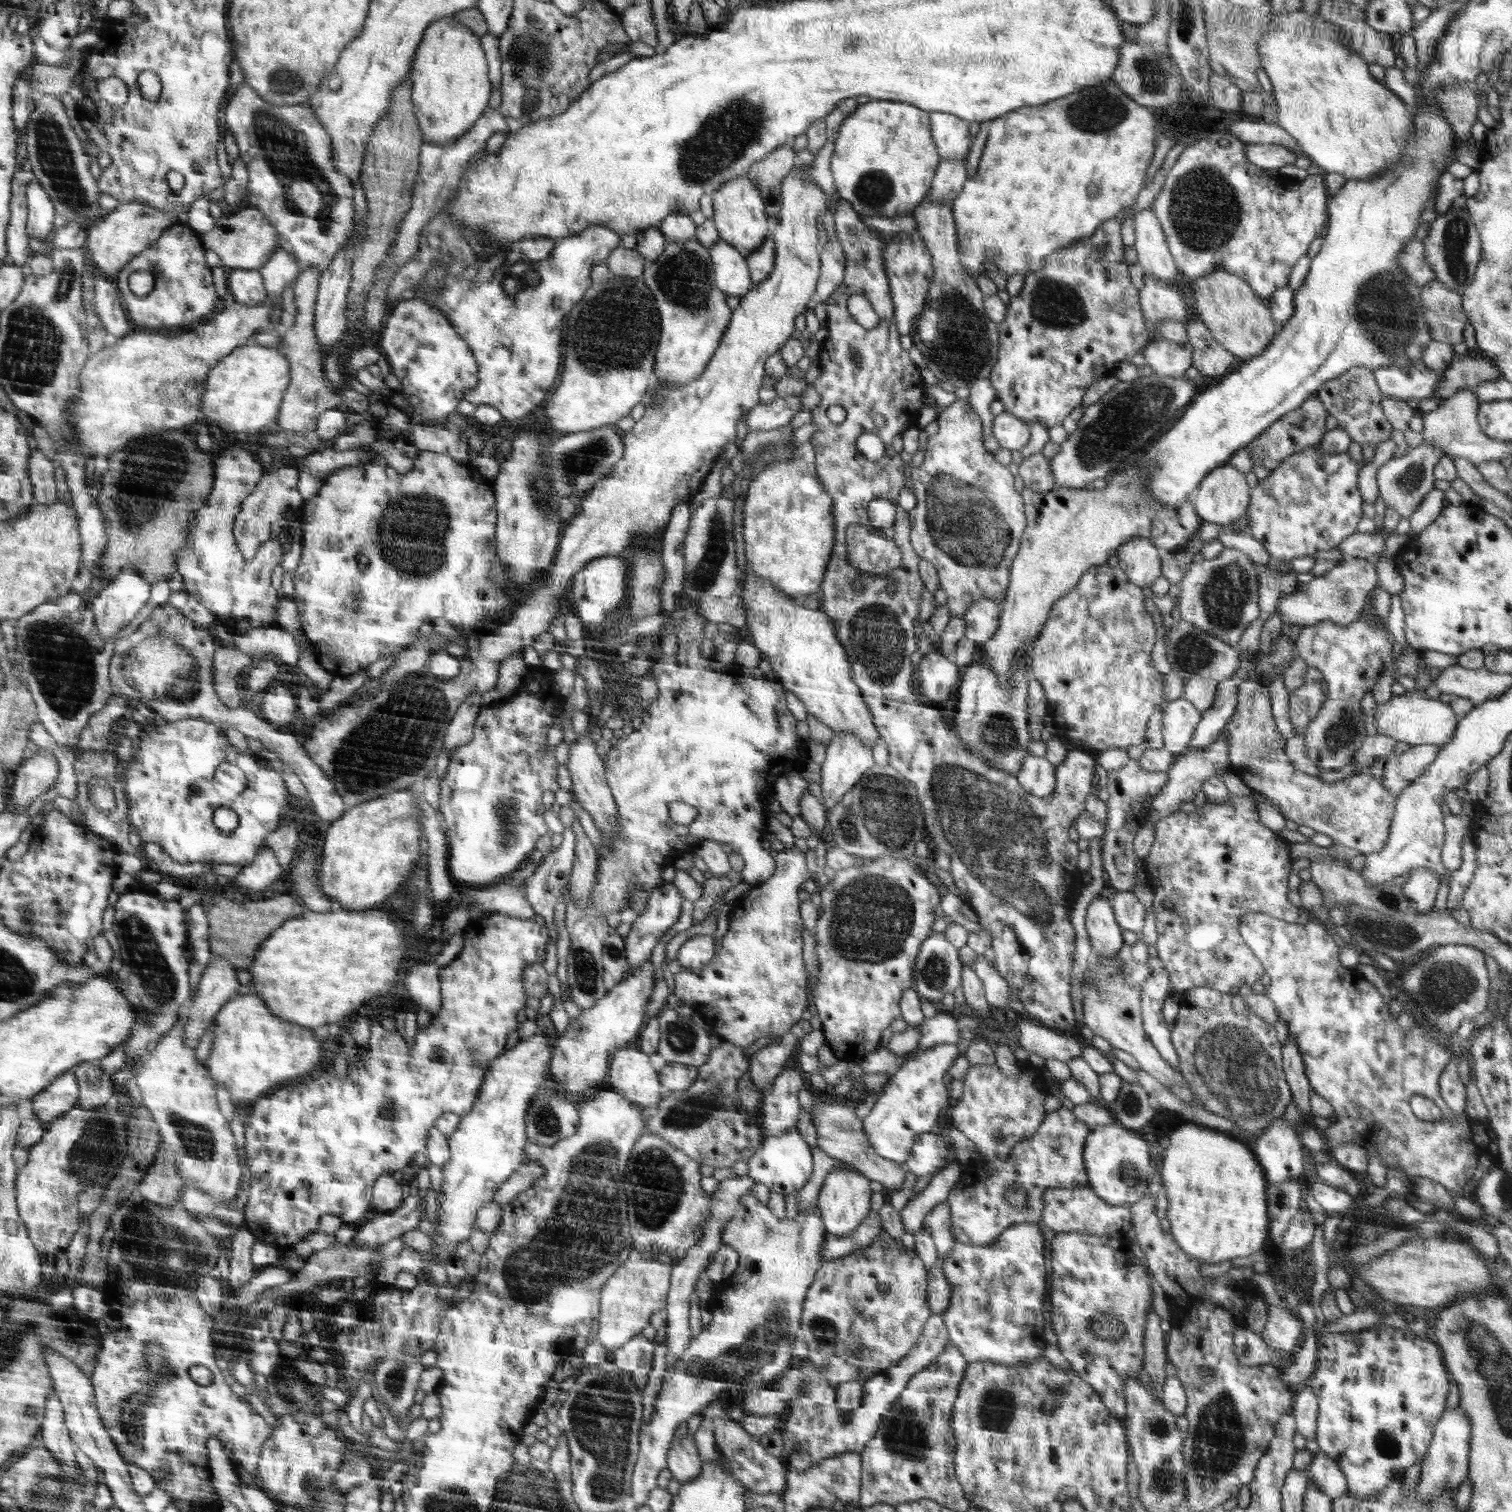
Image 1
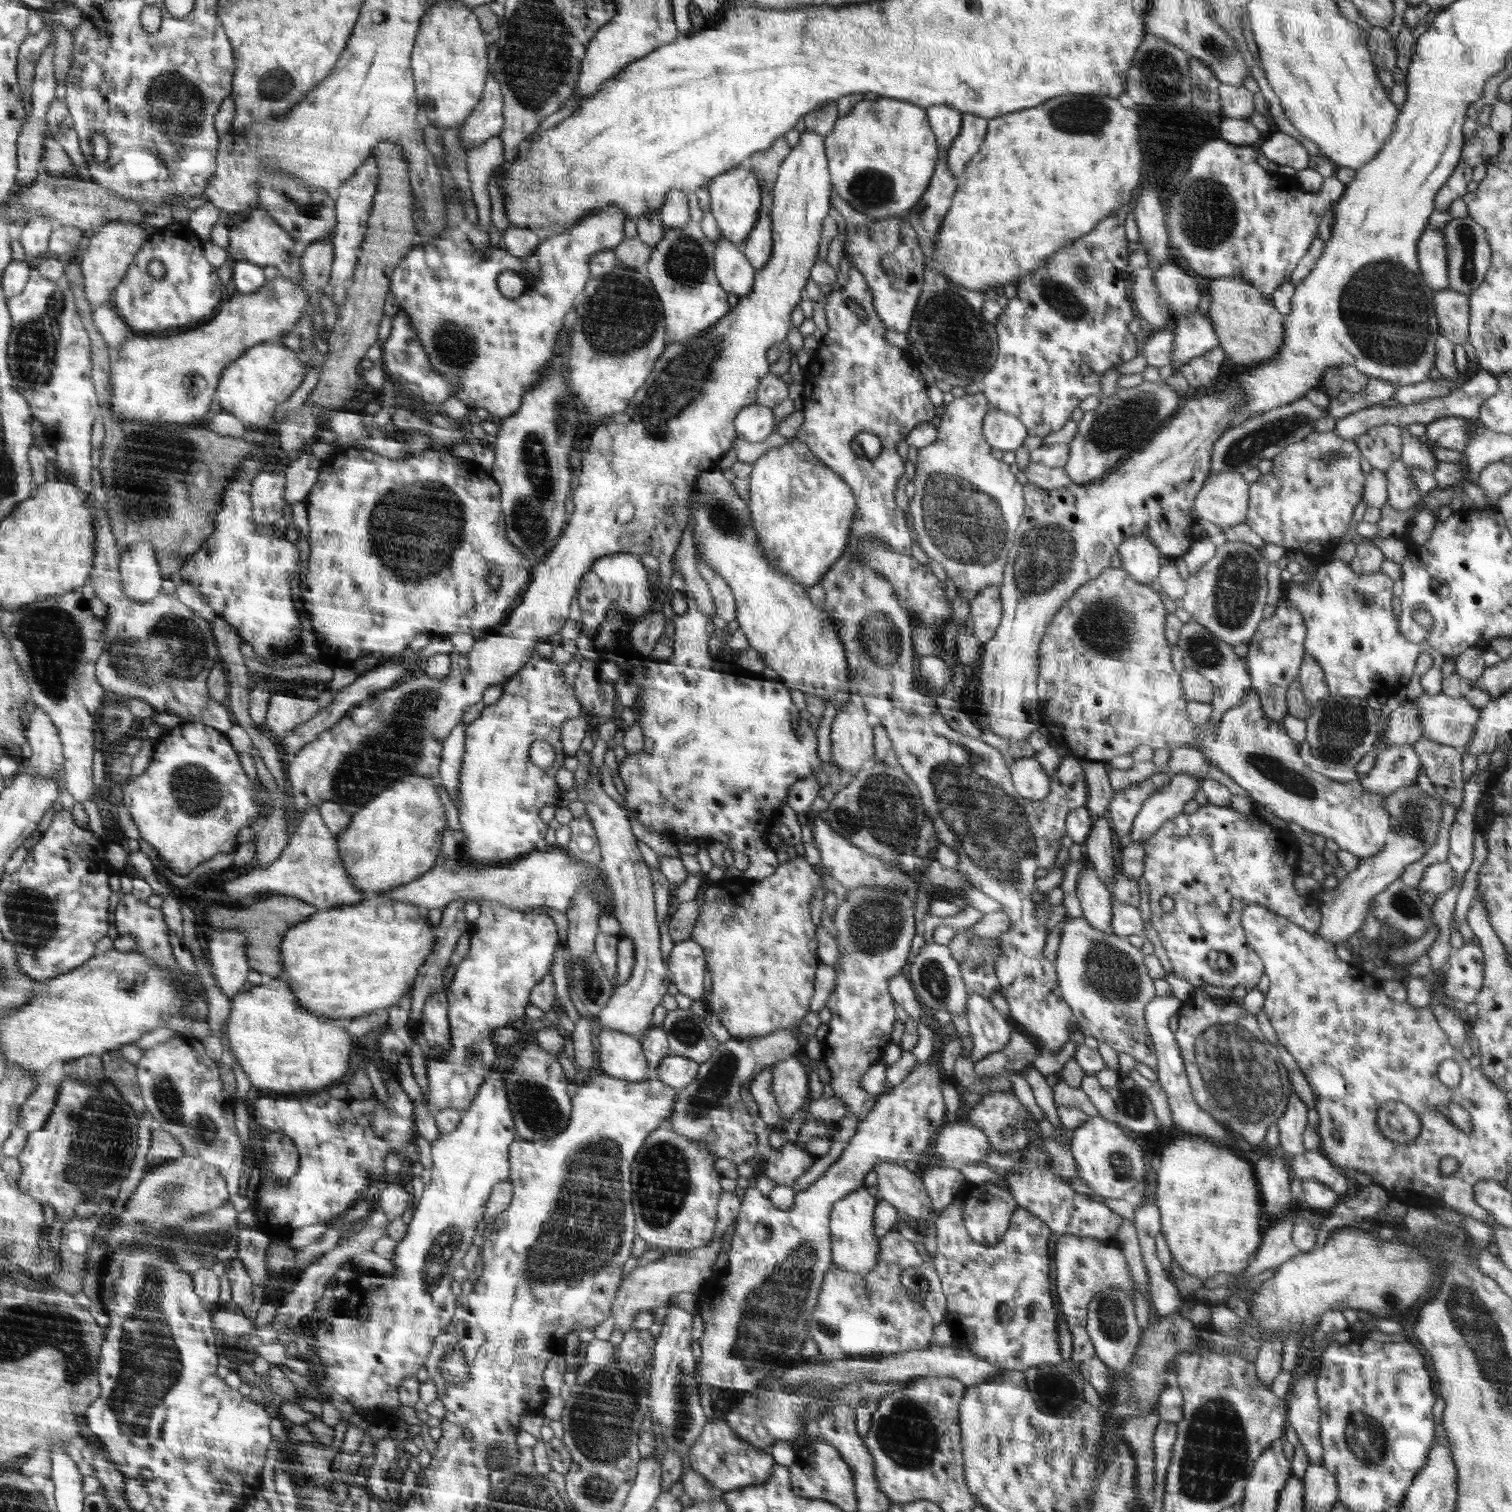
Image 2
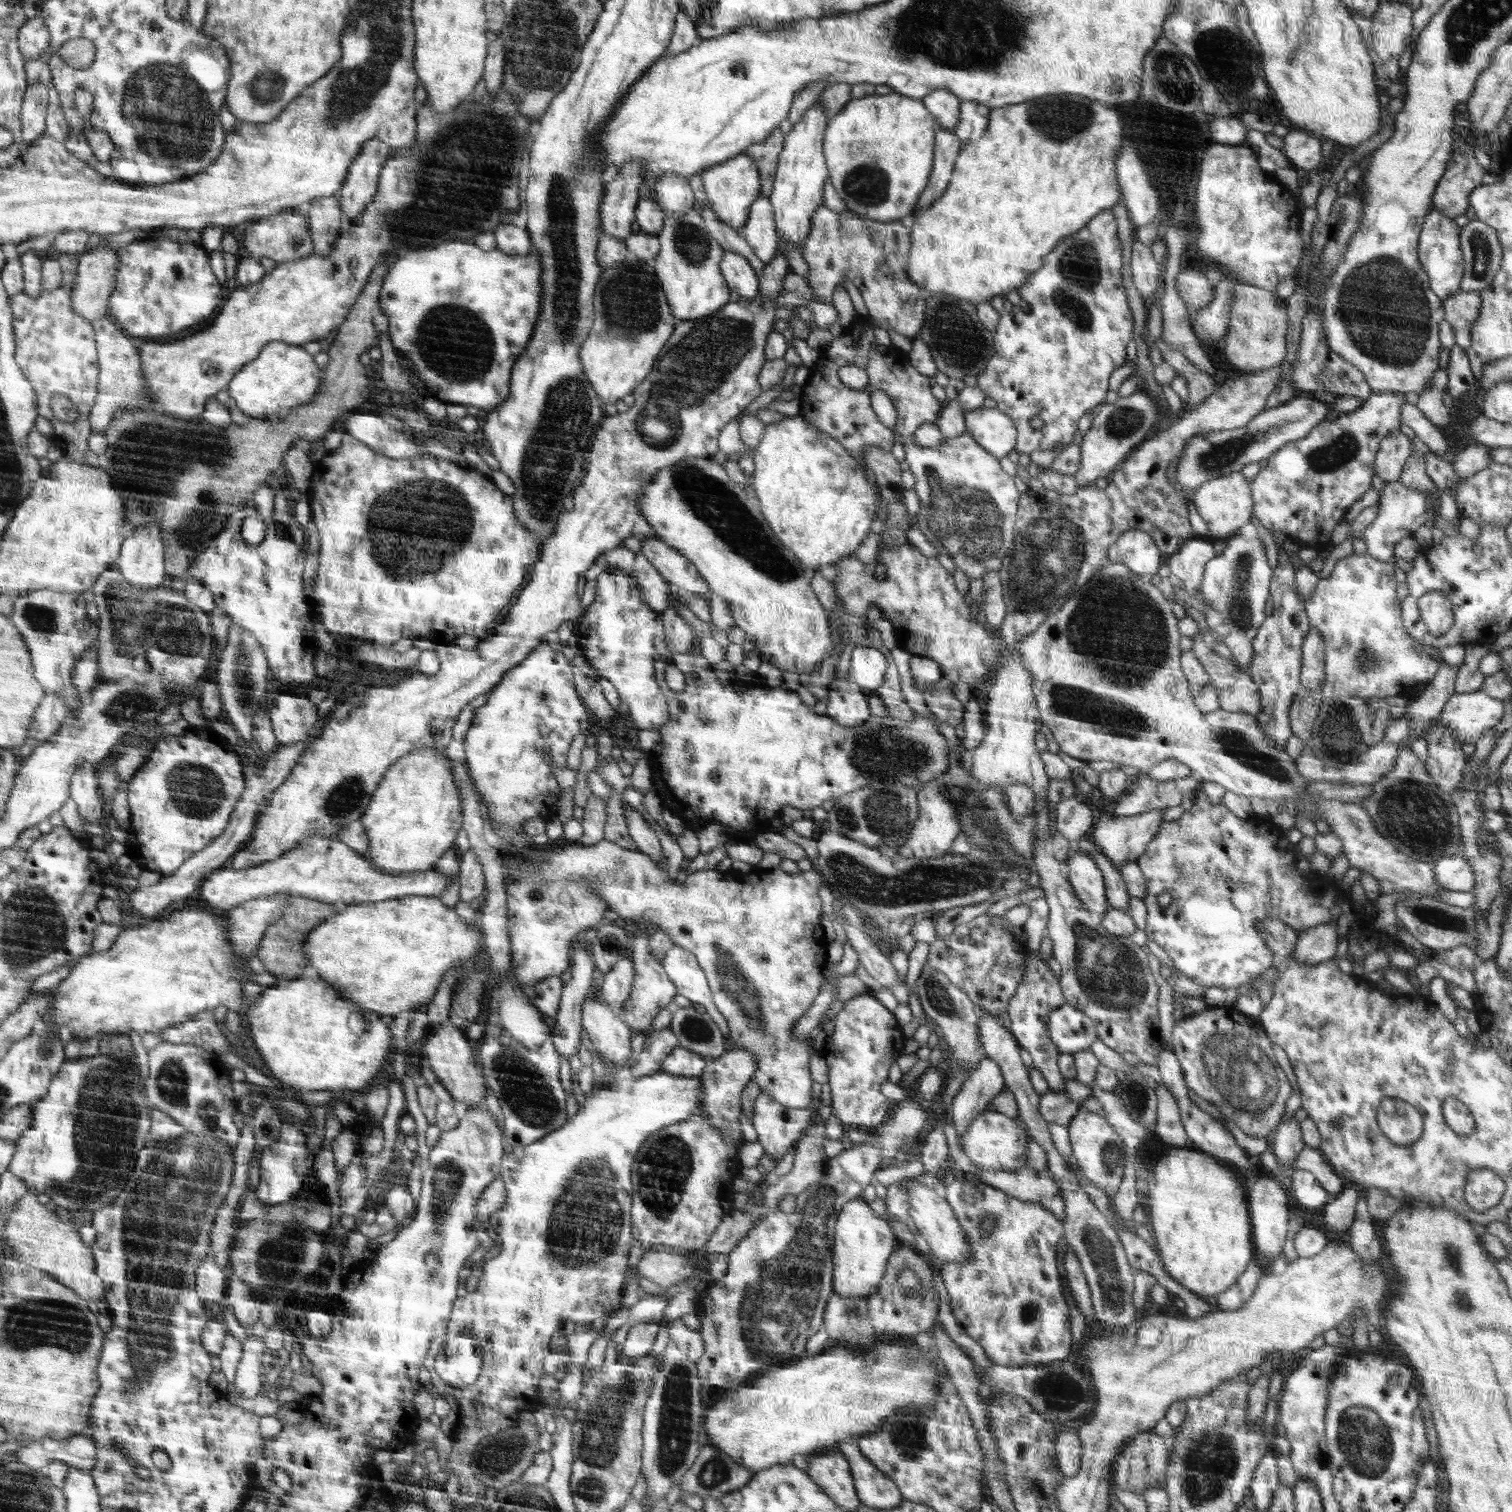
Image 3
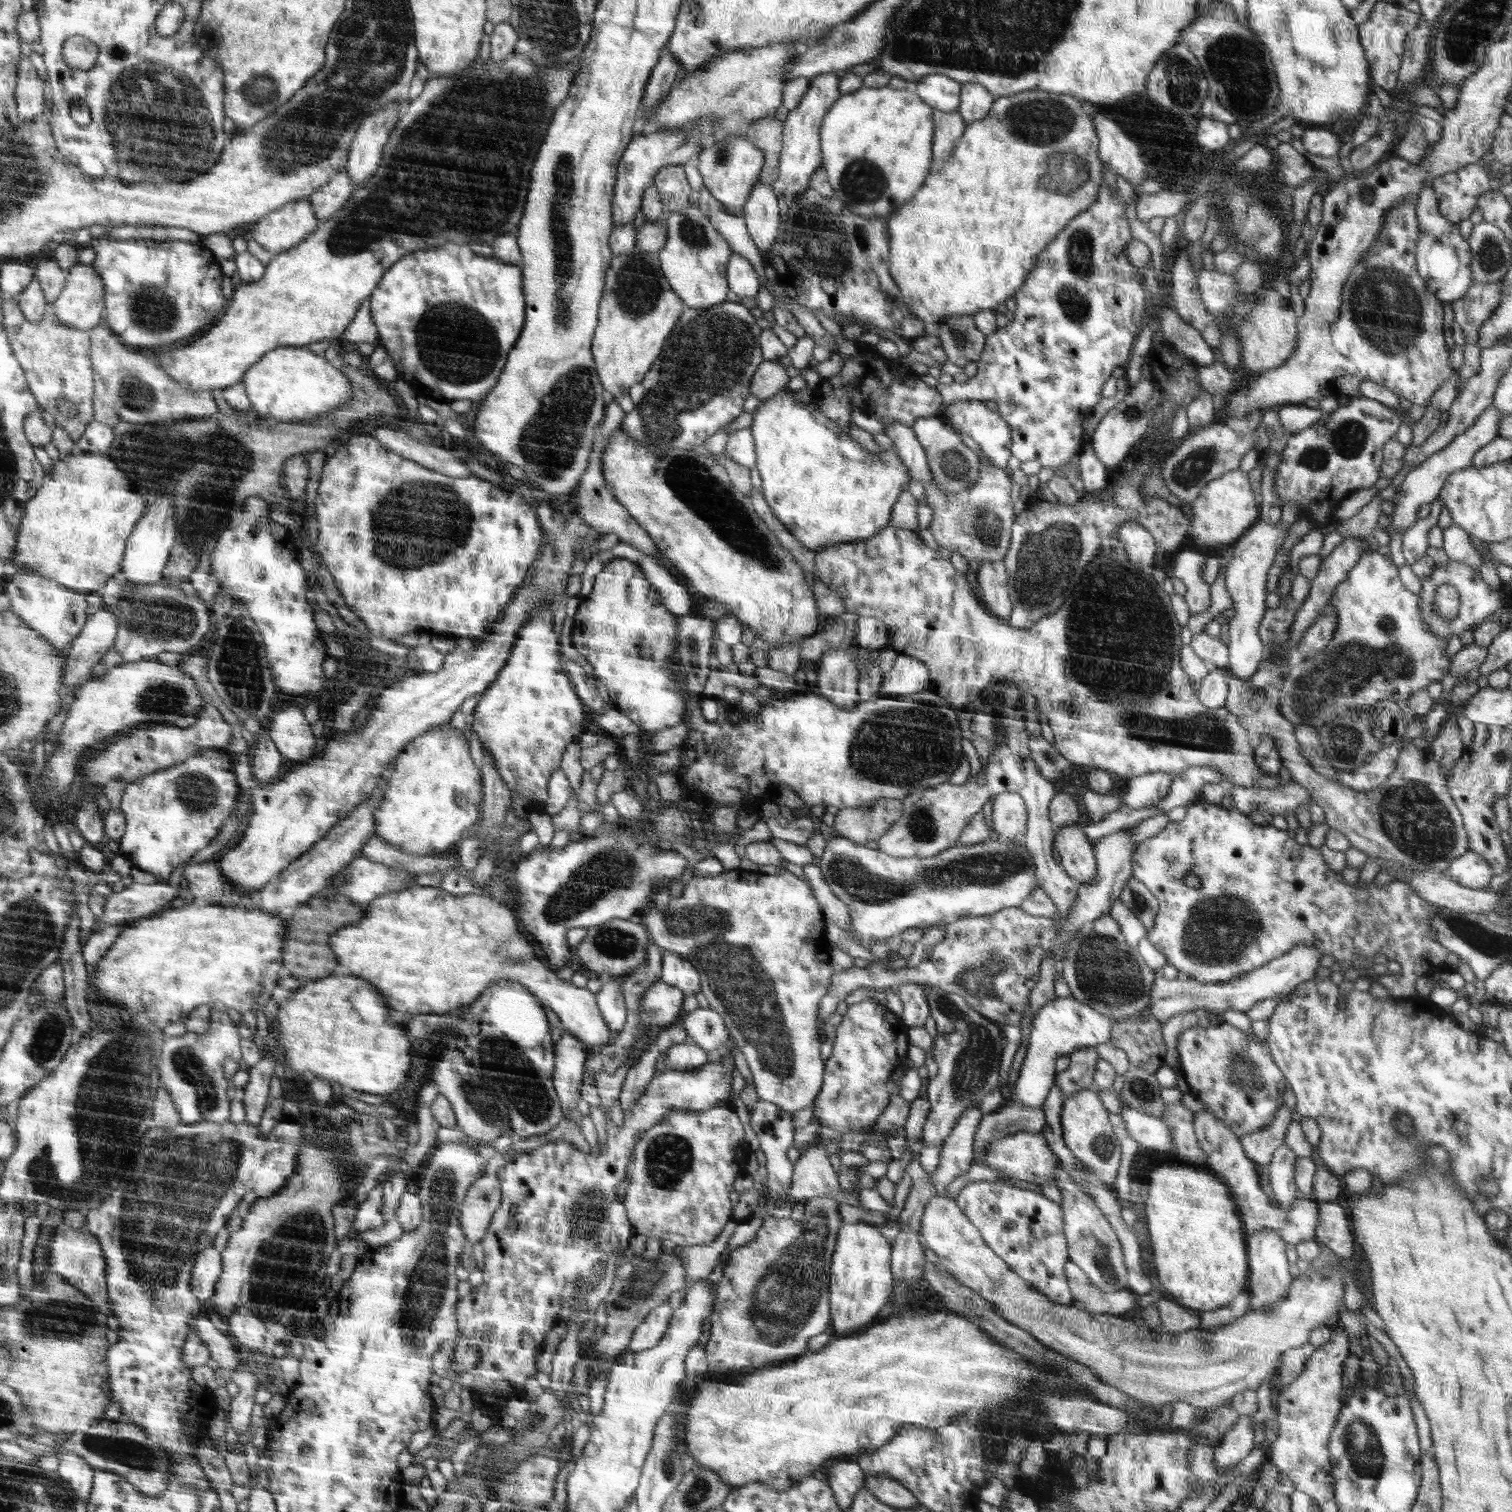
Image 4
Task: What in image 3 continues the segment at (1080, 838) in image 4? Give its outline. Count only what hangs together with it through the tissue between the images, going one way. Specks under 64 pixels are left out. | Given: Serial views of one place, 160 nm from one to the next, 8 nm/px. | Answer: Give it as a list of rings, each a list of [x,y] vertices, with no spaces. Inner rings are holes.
[[[1071,849],[1063,863],[1067,881],[1072,885],[1076,898],[1090,912],[1106,914],[1108,900],[1102,871],[1091,854]]]

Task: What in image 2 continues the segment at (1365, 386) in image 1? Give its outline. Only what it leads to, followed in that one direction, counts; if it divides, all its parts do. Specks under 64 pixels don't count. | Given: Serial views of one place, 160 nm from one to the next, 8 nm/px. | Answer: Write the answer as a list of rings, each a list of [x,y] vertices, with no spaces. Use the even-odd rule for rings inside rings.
[[[1353,366],[1328,367],[1323,372],[1318,389],[1323,390],[1331,399],[1340,393],[1359,393],[1364,390],[1369,379],[1368,376],[1363,372],[1358,372]],[[1383,426],[1368,430],[1355,442],[1371,466],[1385,472],[1400,458],[1403,436],[1398,426]]]

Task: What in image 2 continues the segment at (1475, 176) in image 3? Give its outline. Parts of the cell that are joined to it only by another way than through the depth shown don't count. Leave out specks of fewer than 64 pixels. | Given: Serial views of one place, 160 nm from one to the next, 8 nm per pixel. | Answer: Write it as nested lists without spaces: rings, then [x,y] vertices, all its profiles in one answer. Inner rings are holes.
[[[1461,158],[1454,172],[1448,177],[1448,180],[1435,196],[1434,208],[1436,210],[1448,213],[1450,204],[1467,193],[1468,183],[1472,182],[1472,170],[1473,166],[1470,166]]]

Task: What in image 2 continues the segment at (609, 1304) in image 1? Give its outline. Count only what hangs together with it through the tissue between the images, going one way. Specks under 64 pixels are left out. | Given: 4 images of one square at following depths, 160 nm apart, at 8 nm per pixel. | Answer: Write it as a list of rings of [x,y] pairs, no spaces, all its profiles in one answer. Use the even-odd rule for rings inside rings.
[[[718,1237],[707,1246],[692,1251],[668,1253],[664,1258],[654,1260],[646,1266],[634,1268],[624,1278],[624,1284],[620,1285],[619,1294],[616,1296],[615,1304],[612,1305],[614,1337],[621,1337],[624,1332],[632,1330],[632,1322],[634,1322],[636,1312],[648,1310],[650,1306],[652,1306],[652,1311],[663,1306],[668,1307],[669,1300],[674,1294],[698,1291],[712,1276],[716,1260],[719,1259],[722,1252],[722,1237]]]

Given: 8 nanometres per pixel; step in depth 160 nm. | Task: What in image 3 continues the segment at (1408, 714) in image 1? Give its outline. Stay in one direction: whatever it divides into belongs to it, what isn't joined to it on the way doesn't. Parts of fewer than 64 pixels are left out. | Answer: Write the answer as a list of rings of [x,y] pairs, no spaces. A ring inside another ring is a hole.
[[[1484,691],[1455,692],[1443,706],[1440,722],[1462,743],[1475,743],[1480,735],[1501,721],[1505,711],[1503,699],[1492,698]]]

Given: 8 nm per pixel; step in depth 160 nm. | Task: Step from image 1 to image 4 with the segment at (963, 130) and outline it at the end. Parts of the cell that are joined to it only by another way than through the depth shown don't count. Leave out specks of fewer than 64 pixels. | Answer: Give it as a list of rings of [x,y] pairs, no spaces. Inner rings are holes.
[[[936,74],[928,76],[923,83],[916,83],[911,88],[934,110],[952,112],[959,107],[961,85],[953,78]]]

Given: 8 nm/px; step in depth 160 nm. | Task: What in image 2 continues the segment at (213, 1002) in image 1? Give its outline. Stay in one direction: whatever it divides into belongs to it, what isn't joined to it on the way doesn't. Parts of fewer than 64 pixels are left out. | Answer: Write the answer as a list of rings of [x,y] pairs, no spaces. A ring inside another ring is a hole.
[[[236,929],[216,931],[209,940],[210,954],[207,955],[207,960],[211,967],[211,974],[216,980],[217,987],[221,990],[221,993],[229,999],[242,991],[246,976],[251,970],[246,958],[246,947],[247,938],[245,934]]]

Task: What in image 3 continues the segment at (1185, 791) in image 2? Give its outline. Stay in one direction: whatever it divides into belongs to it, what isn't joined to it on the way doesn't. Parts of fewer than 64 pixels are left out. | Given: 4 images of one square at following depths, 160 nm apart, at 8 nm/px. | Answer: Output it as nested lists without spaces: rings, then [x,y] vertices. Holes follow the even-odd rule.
[[[1154,809],[1148,812],[1144,812],[1142,814],[1124,818],[1118,818],[1116,816],[1110,818],[1108,814],[1098,812],[1098,821],[1096,821],[1096,824],[1094,824],[1093,829],[1091,831],[1092,839],[1094,842],[1096,842],[1096,845],[1099,846],[1101,852],[1105,854],[1105,857],[1120,872],[1121,868],[1125,864],[1128,864],[1129,861],[1132,860],[1136,861],[1137,858],[1140,858],[1140,856],[1145,853],[1148,844],[1154,839],[1154,836],[1156,836],[1156,834],[1159,832],[1160,826],[1162,826],[1164,822],[1162,814],[1164,810],[1166,809]]]

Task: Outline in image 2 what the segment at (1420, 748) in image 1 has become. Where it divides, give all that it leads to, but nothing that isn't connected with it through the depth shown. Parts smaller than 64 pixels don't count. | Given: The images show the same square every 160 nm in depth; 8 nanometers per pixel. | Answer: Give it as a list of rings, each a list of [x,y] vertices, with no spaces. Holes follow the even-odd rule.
[[[1390,745],[1377,756],[1372,770],[1367,775],[1361,776],[1360,785],[1370,793],[1386,796],[1400,790],[1400,788],[1415,786],[1421,768],[1422,762],[1413,751],[1412,745]]]

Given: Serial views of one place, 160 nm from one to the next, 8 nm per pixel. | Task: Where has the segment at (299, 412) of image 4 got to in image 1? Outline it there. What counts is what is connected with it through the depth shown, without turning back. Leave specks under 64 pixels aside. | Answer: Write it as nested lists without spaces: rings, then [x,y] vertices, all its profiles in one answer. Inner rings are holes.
[[[249,343],[236,348],[212,368],[207,376],[200,415],[222,430],[254,433],[266,424],[270,426],[270,422],[275,423],[288,382],[291,382],[291,369],[287,358],[279,350]]]

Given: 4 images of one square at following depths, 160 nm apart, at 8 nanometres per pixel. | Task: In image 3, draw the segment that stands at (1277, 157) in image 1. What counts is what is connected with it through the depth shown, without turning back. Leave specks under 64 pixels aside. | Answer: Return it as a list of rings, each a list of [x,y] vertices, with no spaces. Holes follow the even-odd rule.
[[[1302,129],[1290,131],[1283,138],[1284,156],[1296,168],[1304,171],[1318,168],[1323,160],[1323,140]]]

